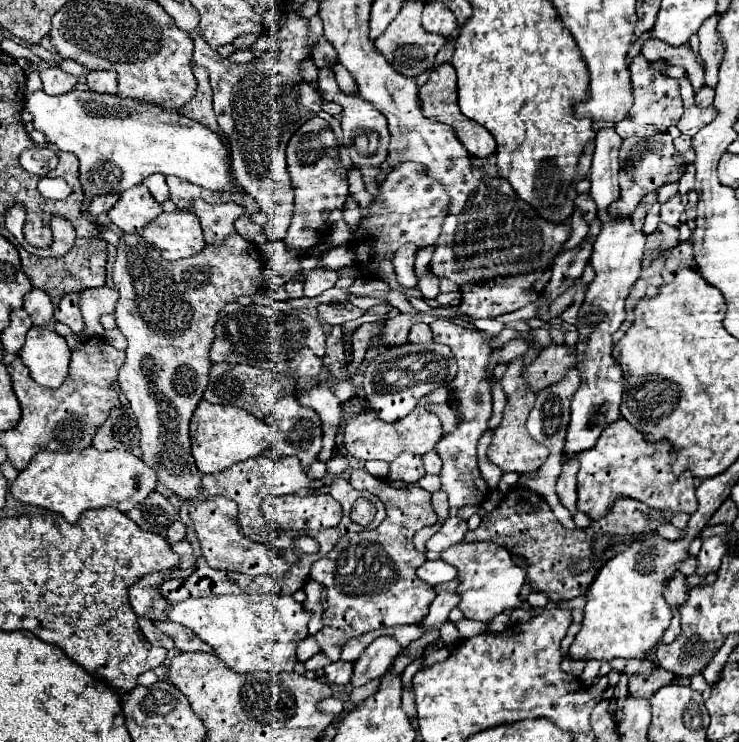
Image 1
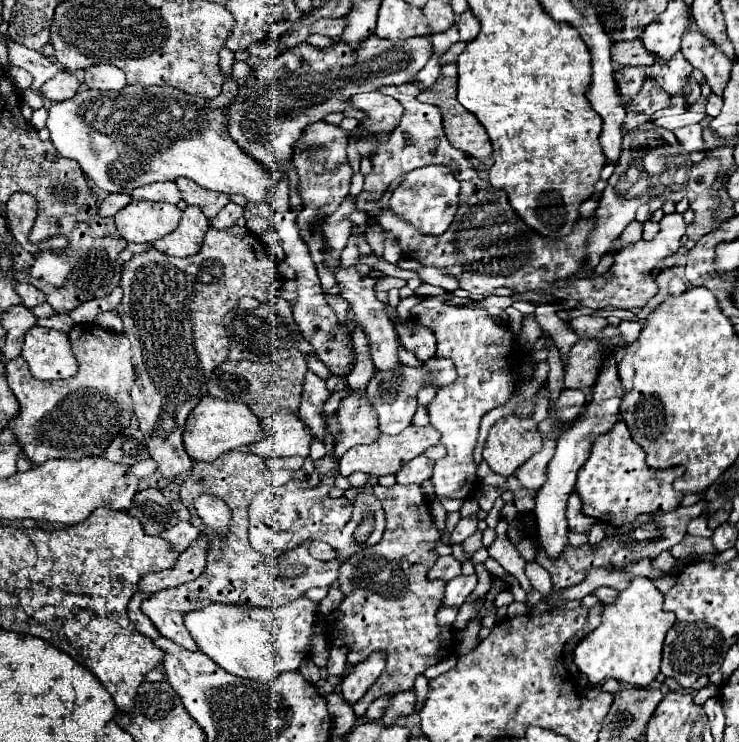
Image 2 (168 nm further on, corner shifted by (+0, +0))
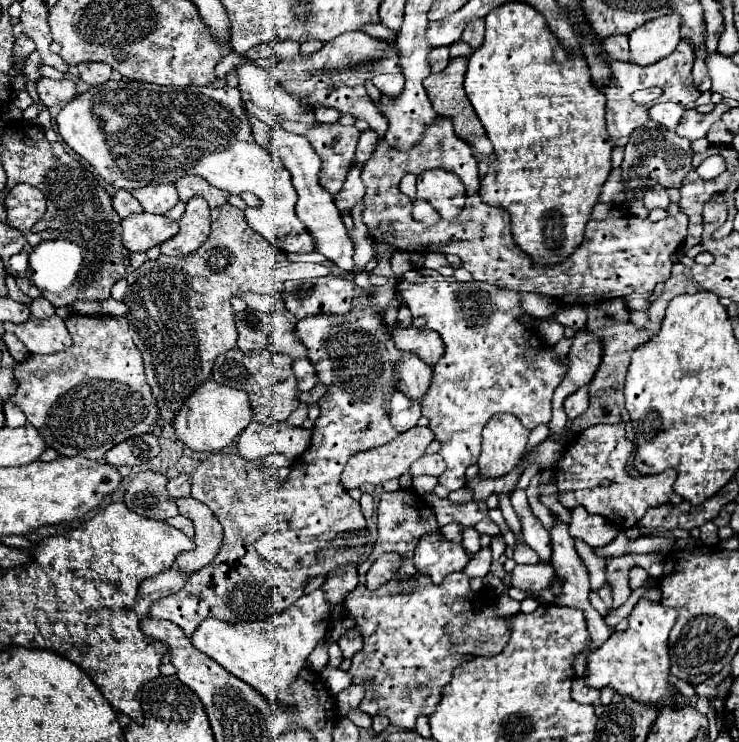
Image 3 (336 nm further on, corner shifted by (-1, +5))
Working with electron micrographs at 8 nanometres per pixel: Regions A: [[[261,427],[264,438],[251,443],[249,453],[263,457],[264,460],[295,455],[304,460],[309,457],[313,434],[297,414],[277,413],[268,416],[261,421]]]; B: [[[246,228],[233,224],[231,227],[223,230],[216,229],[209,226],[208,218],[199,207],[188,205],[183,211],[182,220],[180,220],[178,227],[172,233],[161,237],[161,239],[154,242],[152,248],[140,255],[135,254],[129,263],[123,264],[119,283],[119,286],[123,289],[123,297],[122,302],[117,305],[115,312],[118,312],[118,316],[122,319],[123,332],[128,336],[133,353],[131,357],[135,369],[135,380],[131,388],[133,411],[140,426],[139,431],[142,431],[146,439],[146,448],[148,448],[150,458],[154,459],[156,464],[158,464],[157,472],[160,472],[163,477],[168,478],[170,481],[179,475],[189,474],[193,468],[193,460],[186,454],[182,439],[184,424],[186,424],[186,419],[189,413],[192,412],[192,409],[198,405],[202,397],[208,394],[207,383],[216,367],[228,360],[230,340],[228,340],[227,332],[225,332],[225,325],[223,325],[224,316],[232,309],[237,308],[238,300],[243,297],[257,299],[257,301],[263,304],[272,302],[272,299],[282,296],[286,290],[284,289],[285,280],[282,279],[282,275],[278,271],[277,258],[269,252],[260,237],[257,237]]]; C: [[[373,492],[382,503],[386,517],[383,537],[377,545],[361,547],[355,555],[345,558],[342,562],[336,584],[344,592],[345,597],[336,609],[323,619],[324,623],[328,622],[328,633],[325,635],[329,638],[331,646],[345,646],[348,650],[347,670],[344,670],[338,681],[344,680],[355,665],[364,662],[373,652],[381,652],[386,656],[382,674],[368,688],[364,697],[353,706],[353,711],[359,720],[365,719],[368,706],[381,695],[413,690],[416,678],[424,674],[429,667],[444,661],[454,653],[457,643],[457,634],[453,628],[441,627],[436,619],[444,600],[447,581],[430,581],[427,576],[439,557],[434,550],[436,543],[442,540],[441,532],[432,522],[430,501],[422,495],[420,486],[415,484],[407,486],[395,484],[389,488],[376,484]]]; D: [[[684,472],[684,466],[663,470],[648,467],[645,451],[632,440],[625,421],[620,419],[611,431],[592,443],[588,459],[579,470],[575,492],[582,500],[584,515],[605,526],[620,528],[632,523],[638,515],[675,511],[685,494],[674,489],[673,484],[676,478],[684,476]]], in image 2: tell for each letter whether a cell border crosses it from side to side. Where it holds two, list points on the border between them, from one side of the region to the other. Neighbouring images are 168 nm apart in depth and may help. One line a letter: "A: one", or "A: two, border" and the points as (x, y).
A: one
B: two, border (209, 226), (199, 249), (191, 255), (183, 257), (172, 256), (152, 248)
C: one
D: one

